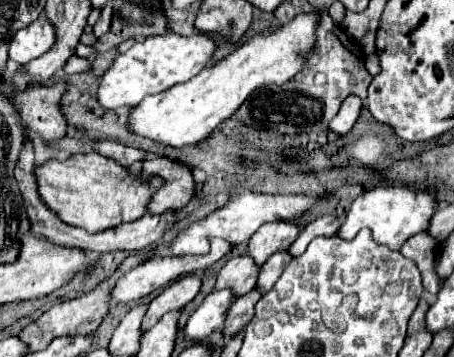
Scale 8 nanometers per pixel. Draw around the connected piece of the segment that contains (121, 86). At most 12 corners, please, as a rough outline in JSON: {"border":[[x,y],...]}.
{"border":[[147,37],[101,77],[105,109],[135,107],[211,65],[215,37]]}

